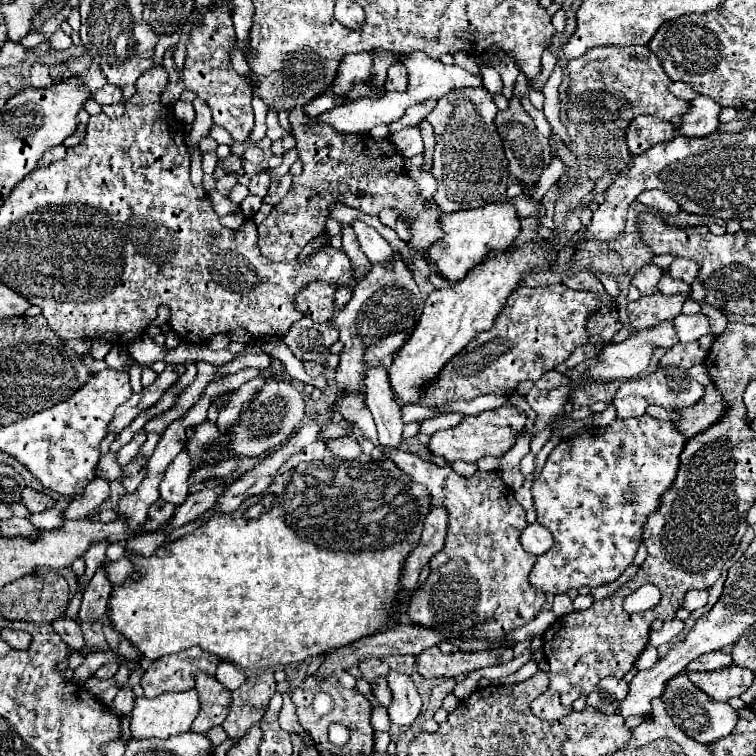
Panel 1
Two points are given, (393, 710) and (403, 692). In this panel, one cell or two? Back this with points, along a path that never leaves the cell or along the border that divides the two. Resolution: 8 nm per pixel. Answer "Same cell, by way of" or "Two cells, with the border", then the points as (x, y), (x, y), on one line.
Same cell, by way of (404, 704)

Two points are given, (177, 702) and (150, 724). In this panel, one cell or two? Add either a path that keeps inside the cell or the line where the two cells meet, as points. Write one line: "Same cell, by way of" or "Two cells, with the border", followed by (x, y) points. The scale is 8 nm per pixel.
Same cell, by way of (167, 715)

